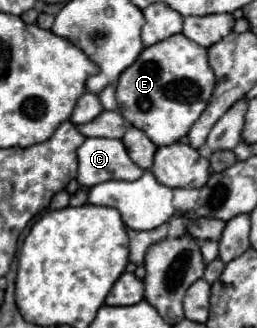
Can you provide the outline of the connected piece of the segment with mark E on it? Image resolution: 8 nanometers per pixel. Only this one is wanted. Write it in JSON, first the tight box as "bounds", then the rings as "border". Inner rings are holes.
{"bounds":[117,35,215,147],"border":[[[173,35],[145,47],[137,61],[127,67],[117,83],[117,103],[121,115],[139,127],[157,147],[171,145],[185,137],[199,119],[213,93],[215,75],[207,63],[207,49],[185,35]]]}

